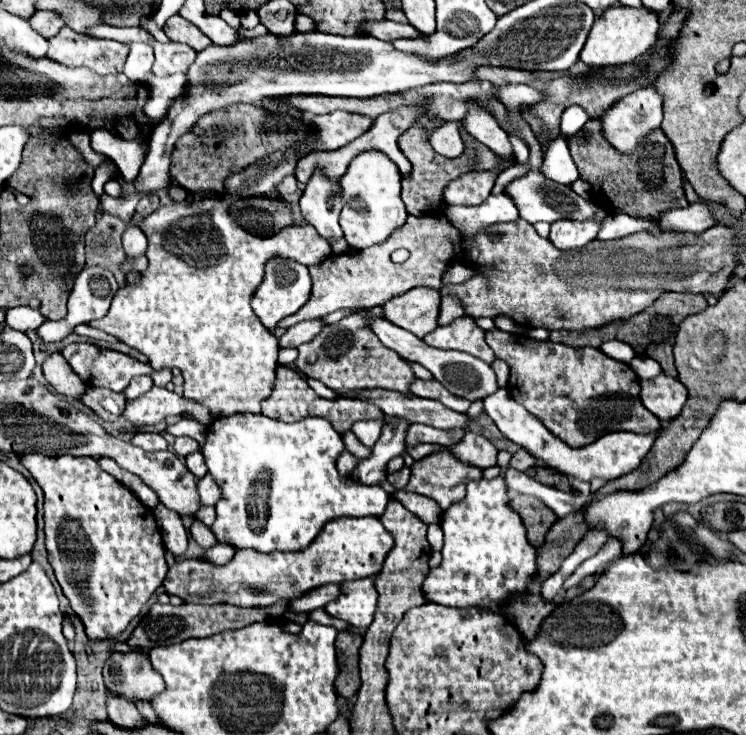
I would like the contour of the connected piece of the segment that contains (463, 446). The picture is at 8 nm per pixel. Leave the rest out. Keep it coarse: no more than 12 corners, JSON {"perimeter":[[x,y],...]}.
{"perimeter":[[466,432],[452,448],[460,460],[496,466],[496,446],[482,434]]}

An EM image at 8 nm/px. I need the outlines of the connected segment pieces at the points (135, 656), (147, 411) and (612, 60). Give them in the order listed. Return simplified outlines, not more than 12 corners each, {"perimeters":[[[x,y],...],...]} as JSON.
{"perimeters":[[[114,652],[104,686],[128,702],[164,690],[148,652]],[[152,386],[126,402],[124,418],[156,426],[168,416],[192,416],[208,426],[210,410]],[[612,6],[580,52],[586,66],[630,64],[656,42],[658,16]]]}

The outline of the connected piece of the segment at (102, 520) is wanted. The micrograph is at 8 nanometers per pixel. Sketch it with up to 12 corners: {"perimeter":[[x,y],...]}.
{"perimeter":[[18,458],[90,640],[162,586],[154,512],[94,458]]}

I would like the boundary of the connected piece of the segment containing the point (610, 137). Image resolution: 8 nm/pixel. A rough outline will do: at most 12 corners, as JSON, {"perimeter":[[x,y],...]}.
{"perimeter":[[652,88],[616,100],[600,116],[604,140],[630,154],[660,128]]}

